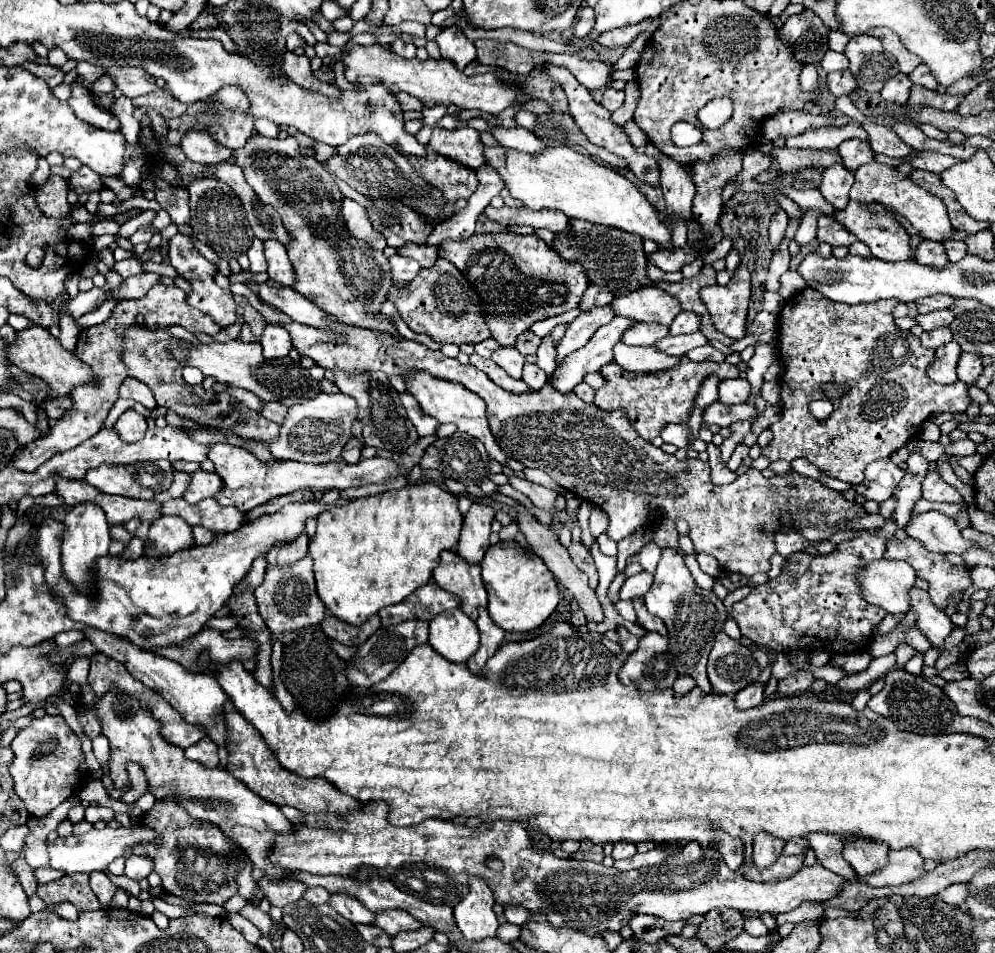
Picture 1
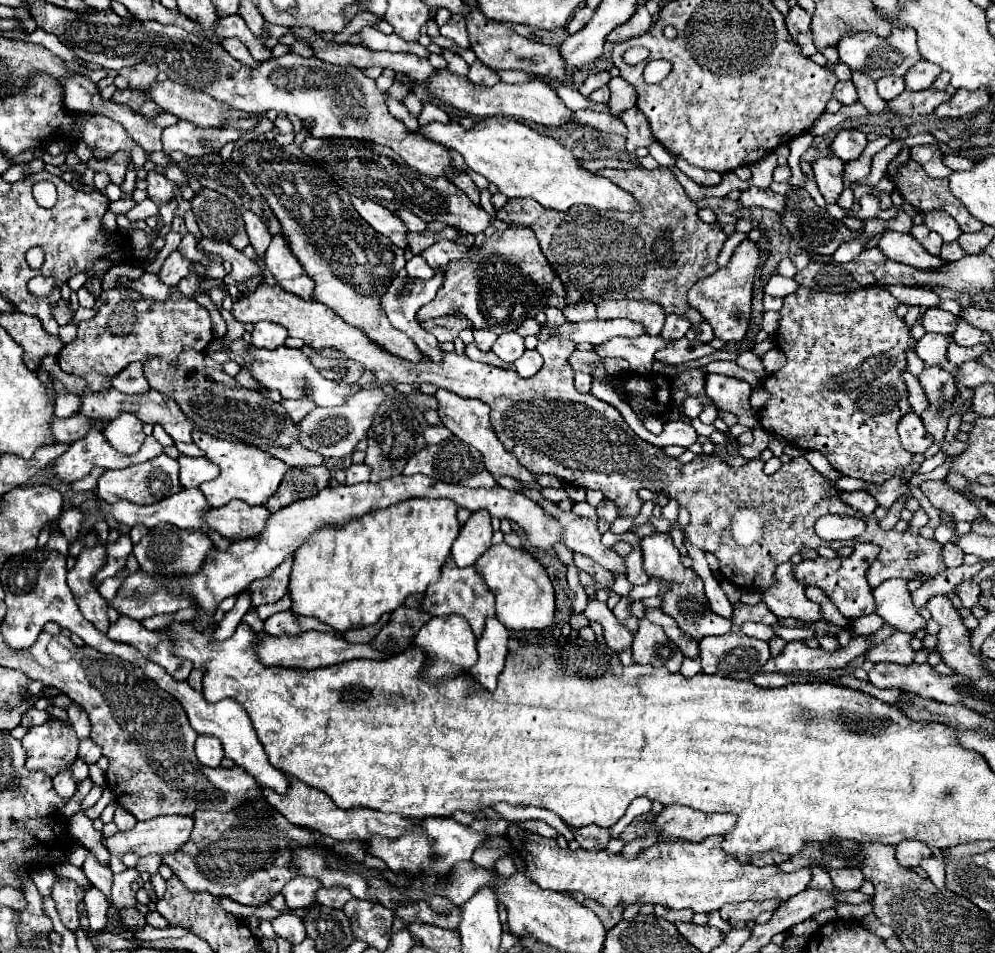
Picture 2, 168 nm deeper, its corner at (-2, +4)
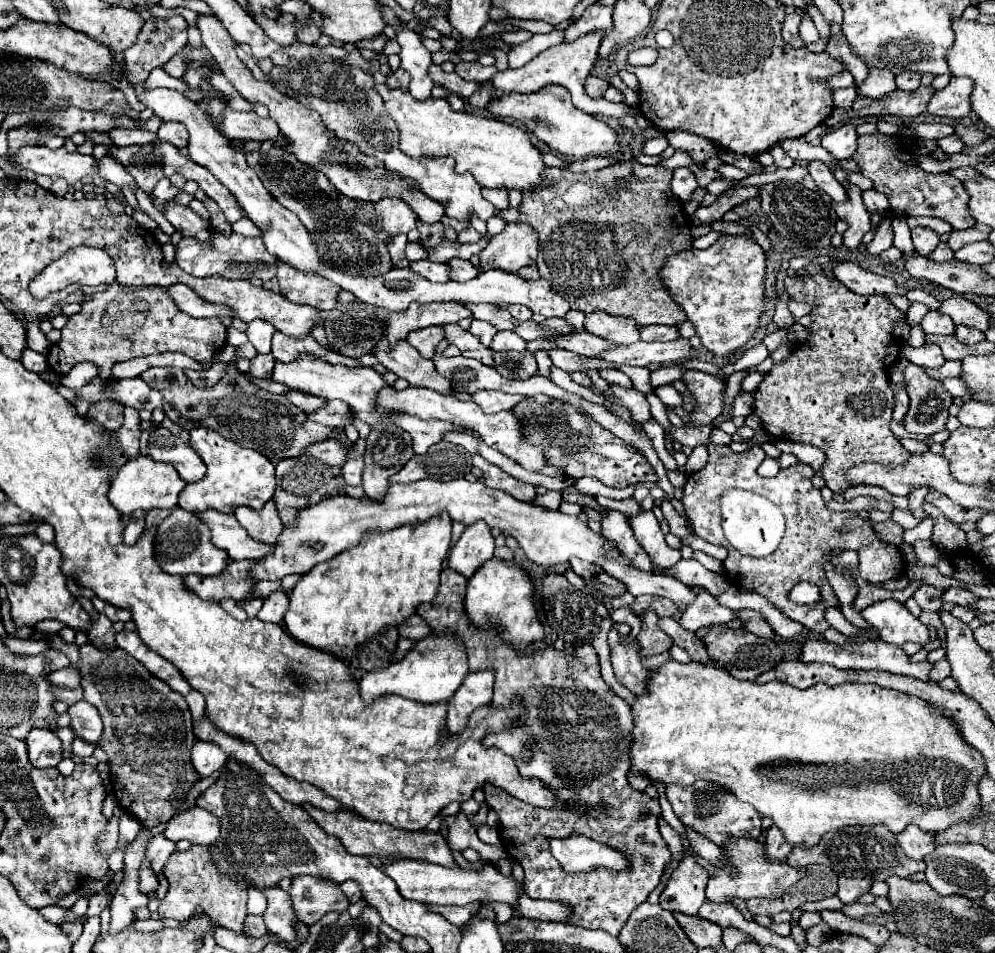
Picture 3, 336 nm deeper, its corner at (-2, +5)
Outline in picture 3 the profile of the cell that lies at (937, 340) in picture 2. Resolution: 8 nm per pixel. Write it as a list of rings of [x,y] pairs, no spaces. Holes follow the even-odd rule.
[[[903,344],[900,348],[900,356],[917,366],[927,366],[927,368],[939,368],[945,364],[945,358],[937,344],[925,344],[921,348]]]

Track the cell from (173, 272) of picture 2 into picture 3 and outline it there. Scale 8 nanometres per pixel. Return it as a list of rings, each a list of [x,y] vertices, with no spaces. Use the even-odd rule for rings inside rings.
[[[211,228],[213,242],[205,246],[205,242],[197,242],[197,238],[183,238],[177,244],[177,256],[175,262],[179,264],[181,270],[189,272],[191,276],[207,278],[207,276],[223,276],[231,280],[261,280],[267,282],[275,278],[277,274],[277,258],[273,258],[267,250],[261,238],[251,238],[251,236],[241,236],[241,234],[221,234],[219,230]]]

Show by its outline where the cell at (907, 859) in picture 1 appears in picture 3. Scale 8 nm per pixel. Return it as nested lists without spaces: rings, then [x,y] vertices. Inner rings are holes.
[[[909,824],[899,836],[899,846],[905,850],[905,854],[913,860],[923,860],[929,852],[935,850],[935,836],[921,830],[915,824]]]

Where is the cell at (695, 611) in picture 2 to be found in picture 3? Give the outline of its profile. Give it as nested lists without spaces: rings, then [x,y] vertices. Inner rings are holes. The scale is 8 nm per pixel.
[[[637,512],[629,518],[629,524],[635,532],[637,542],[645,548],[645,552],[651,556],[651,560],[663,568],[671,568],[681,560],[681,552],[675,548],[669,548],[665,542],[665,536],[659,528],[657,518],[653,512]]]

